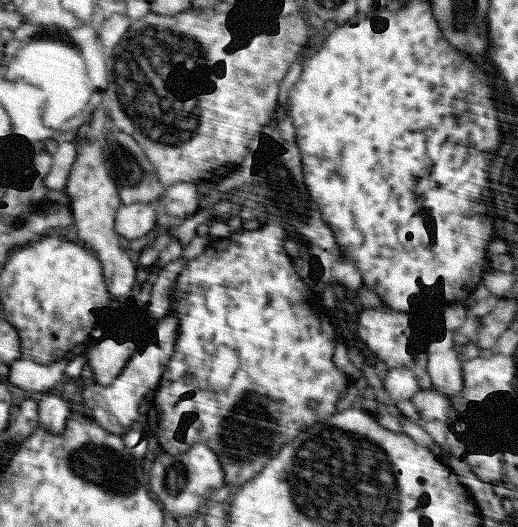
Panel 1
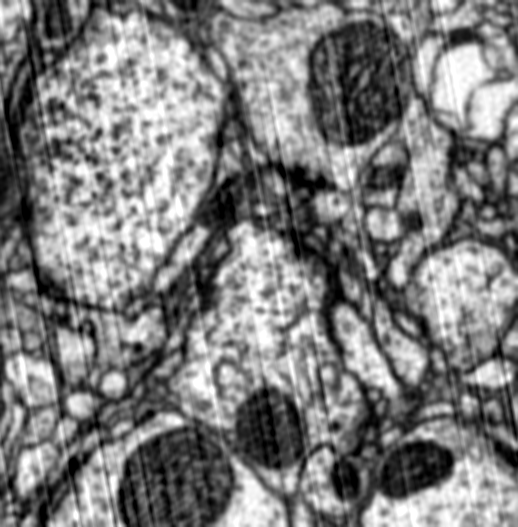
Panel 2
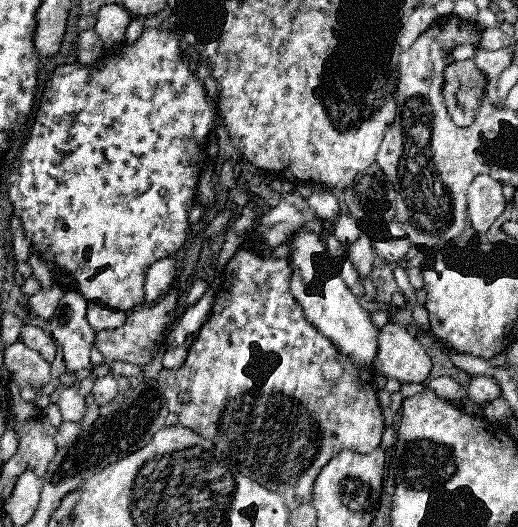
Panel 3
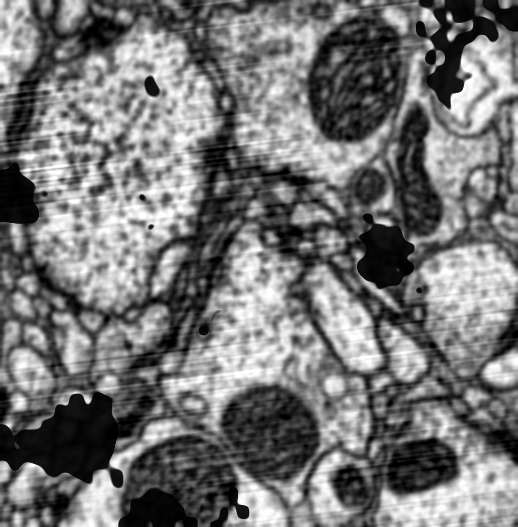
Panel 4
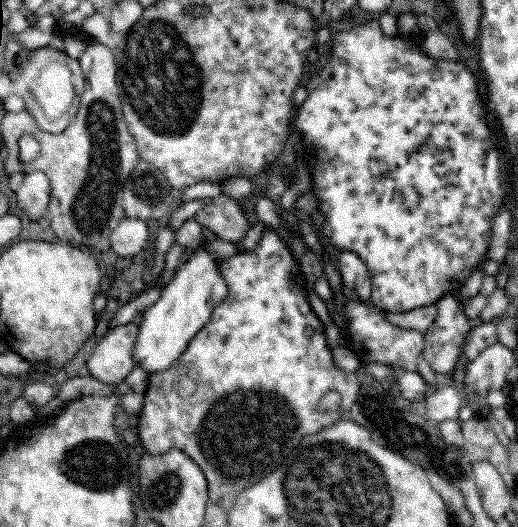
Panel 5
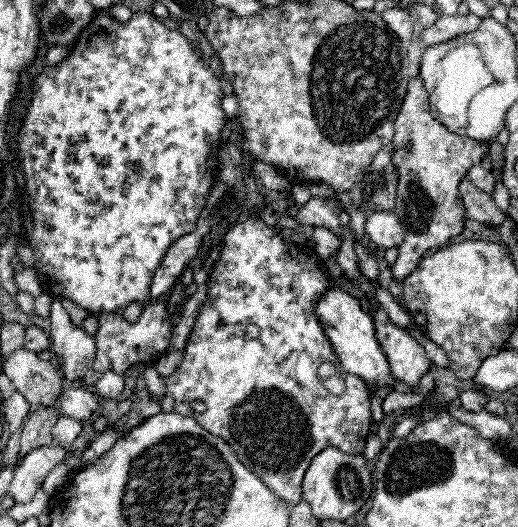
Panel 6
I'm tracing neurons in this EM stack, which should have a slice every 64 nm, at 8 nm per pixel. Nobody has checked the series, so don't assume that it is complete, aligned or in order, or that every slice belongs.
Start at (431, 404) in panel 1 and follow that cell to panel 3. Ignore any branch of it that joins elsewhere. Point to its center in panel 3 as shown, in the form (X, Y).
(72, 407)

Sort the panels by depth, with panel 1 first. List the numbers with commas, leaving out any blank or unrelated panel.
1, 2, 6, 4, 5, 3

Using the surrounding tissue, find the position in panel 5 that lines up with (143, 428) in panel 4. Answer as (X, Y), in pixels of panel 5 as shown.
(374, 428)

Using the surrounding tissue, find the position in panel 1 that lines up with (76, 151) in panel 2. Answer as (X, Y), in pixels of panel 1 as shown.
(441, 151)

